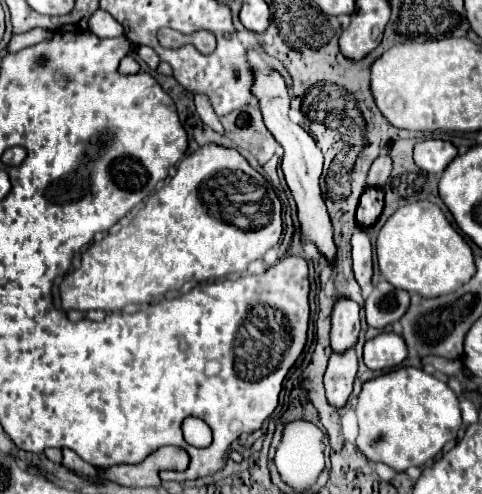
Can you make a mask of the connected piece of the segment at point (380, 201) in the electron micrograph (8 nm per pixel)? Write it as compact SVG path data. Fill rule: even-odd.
M366 188L360 204L358 204L358 212L356 218L360 220L360 224L368 224L368 228L378 220L380 212L384 206L384 192L382 188Z

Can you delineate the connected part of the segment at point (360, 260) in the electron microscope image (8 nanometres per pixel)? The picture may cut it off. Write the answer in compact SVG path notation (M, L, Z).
M356 228L352 234L352 260L354 260L354 274L362 288L370 284L372 278L372 246L370 246L370 232L368 228Z

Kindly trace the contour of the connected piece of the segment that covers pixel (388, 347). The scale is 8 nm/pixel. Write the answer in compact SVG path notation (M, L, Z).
M382 332L364 344L364 364L370 370L398 366L408 356L404 340L394 332Z

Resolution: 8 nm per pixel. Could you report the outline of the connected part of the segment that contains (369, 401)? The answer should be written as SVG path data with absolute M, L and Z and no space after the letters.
M396 368L374 380L364 382L362 392L358 396L356 418L358 418L358 438L356 438L358 450L368 460L384 462L396 472L404 472L410 466L424 466L444 448L446 442L456 440L458 428L462 424L456 394L444 382L426 374L420 368Z

